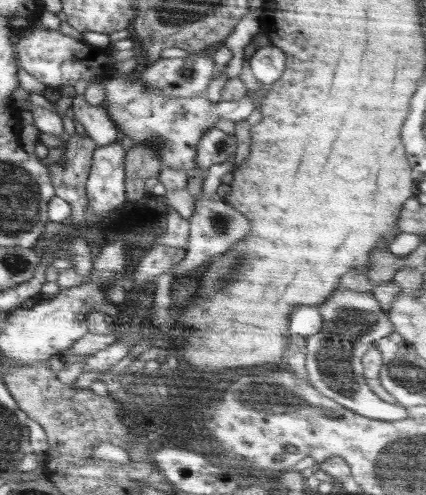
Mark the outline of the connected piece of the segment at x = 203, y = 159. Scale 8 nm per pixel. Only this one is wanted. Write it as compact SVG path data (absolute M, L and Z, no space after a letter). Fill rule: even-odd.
M215 127L205 131L197 144L195 162L199 169L204 171L207 171L211 165L229 161L237 150L237 138Z

